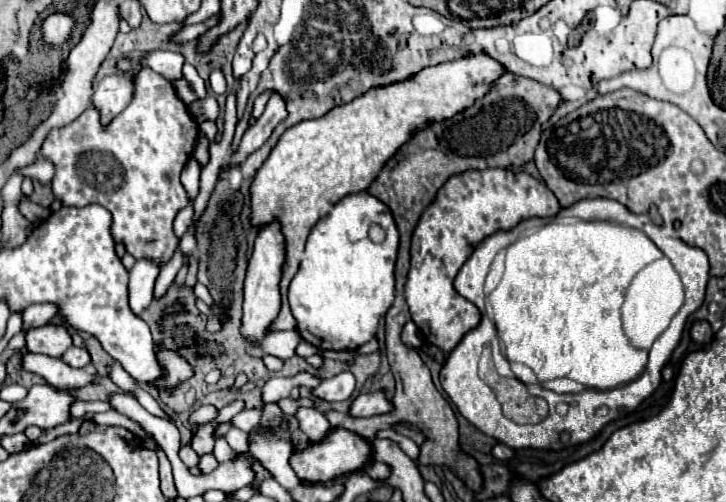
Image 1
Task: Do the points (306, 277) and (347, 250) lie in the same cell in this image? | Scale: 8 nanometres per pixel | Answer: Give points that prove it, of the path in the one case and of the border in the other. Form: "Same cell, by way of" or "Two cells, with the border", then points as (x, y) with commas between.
Same cell, by way of (330, 274)

